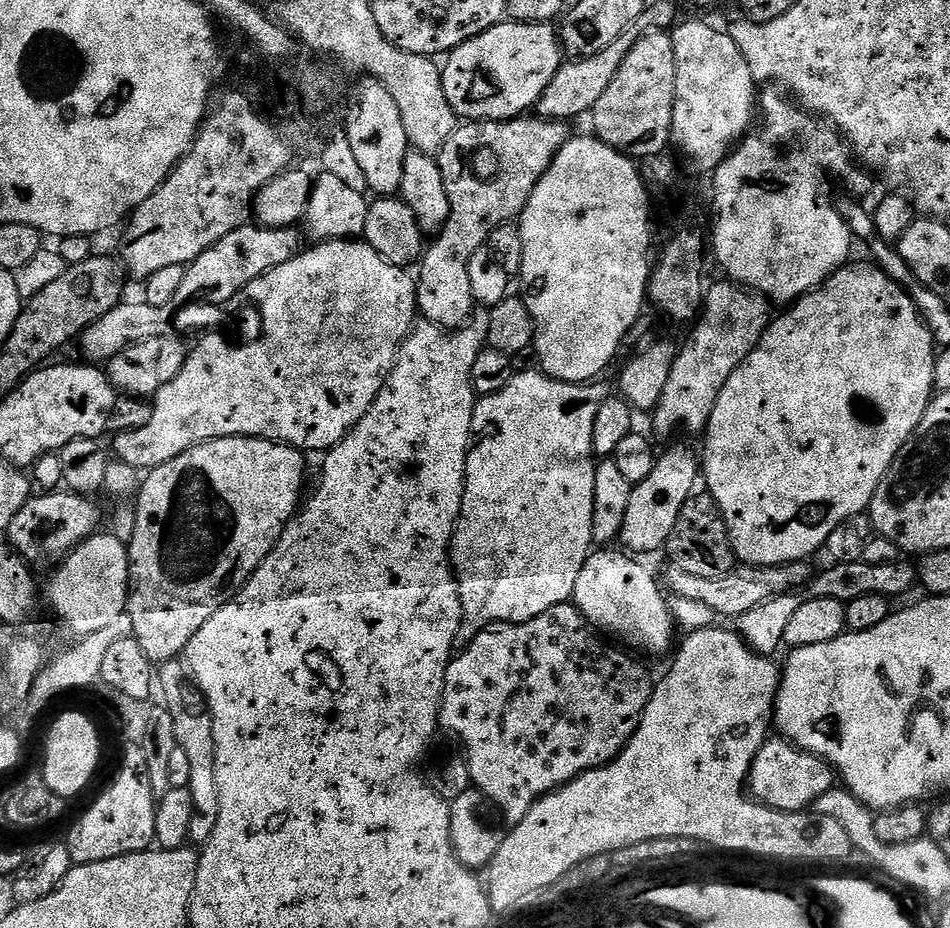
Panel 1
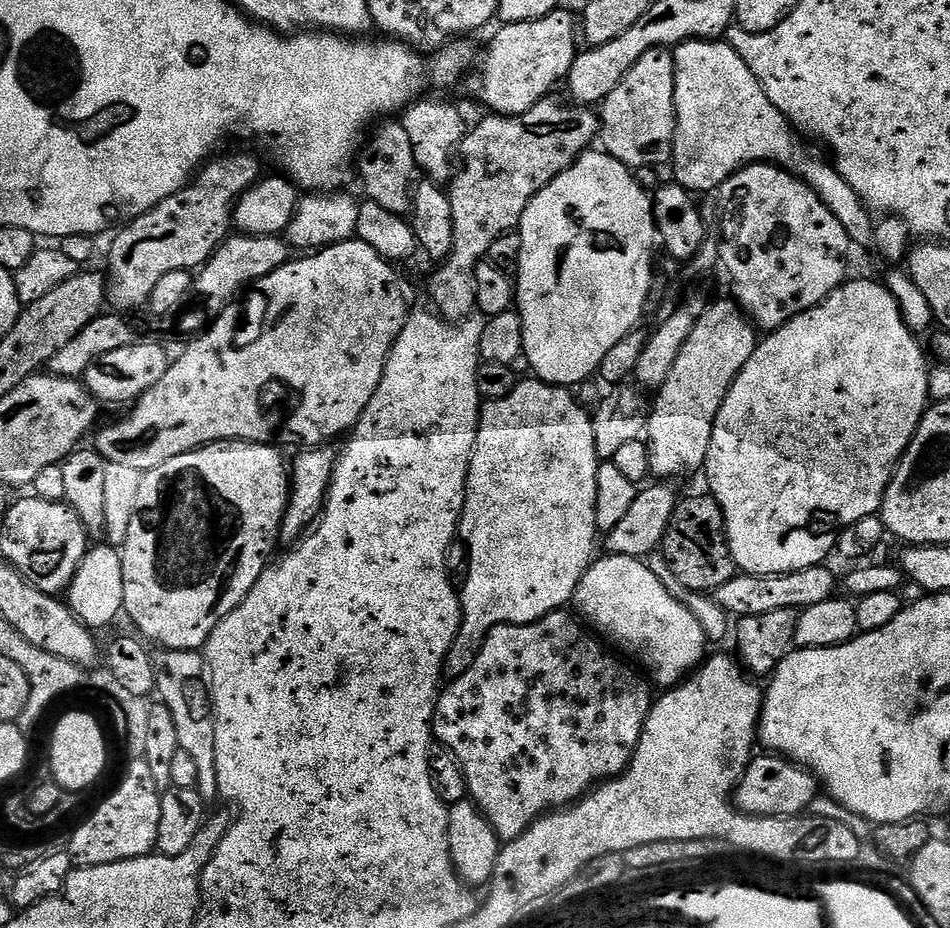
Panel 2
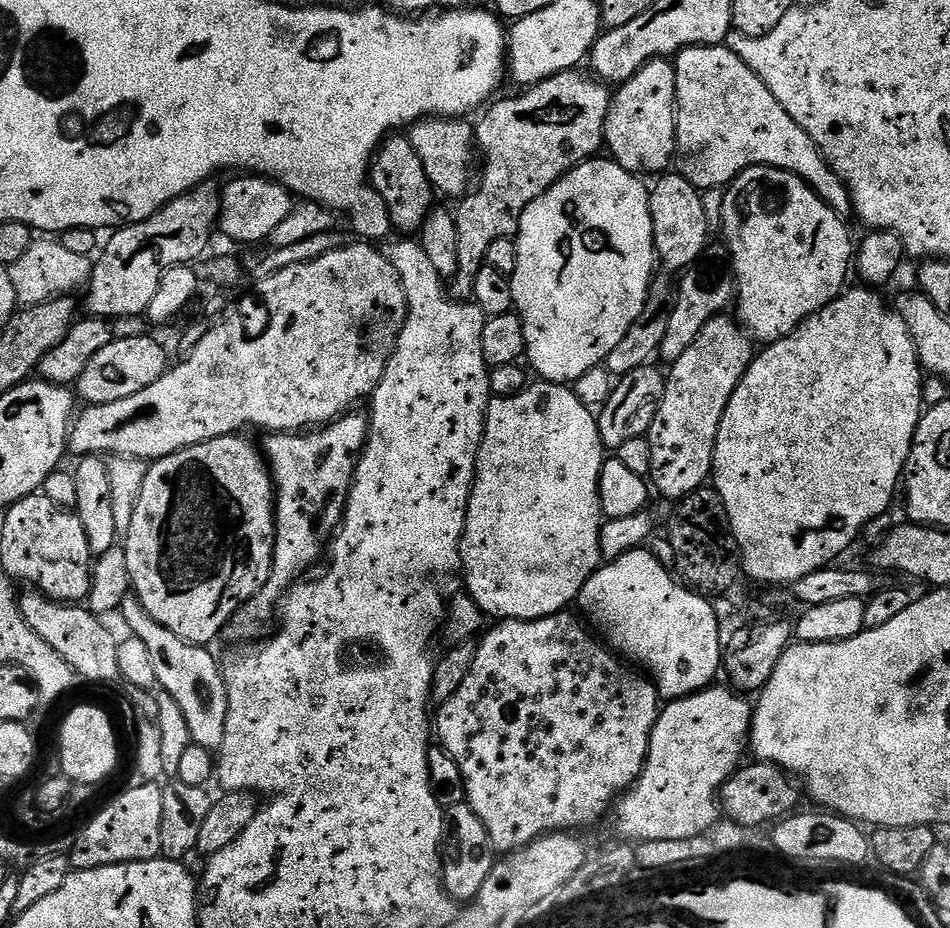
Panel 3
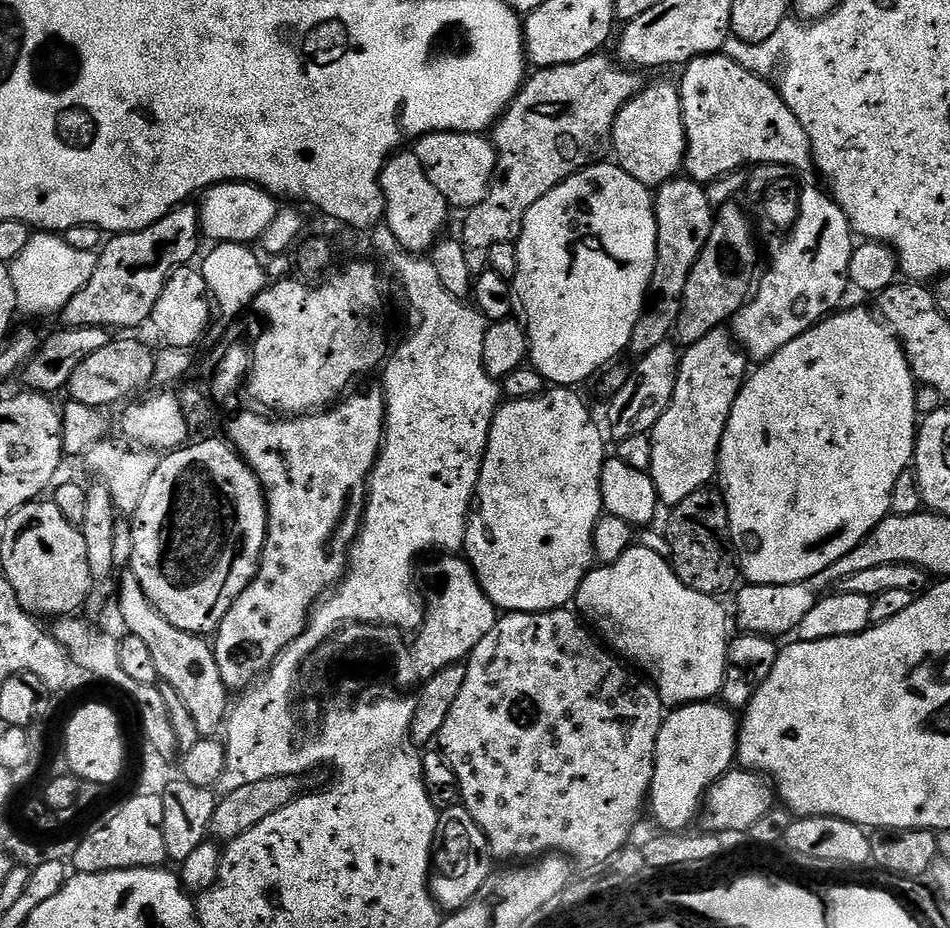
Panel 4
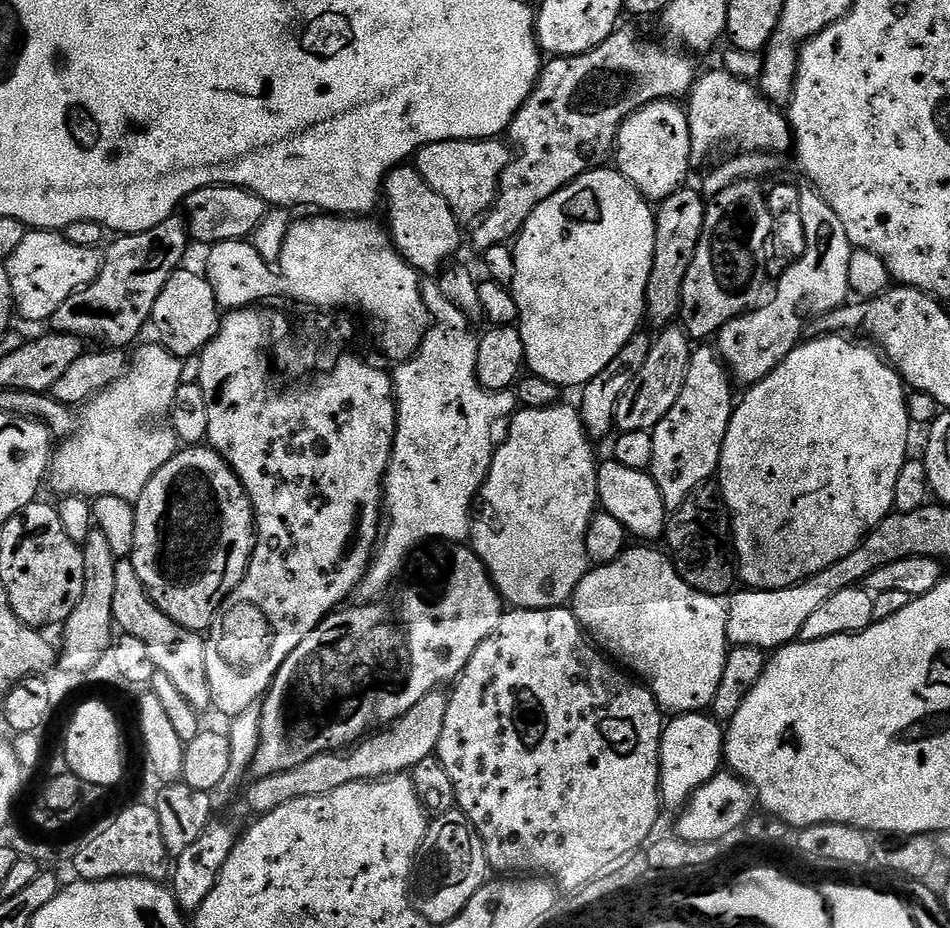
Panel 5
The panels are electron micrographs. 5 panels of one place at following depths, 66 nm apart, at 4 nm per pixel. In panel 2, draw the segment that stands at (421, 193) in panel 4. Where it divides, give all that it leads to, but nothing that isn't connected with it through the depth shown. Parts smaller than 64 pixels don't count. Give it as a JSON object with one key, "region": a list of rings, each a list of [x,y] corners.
{"region":[[[403,123],[383,124],[379,125],[381,128],[376,133],[373,131],[367,137],[368,145],[359,149],[360,180],[368,191],[367,199],[371,203],[382,206],[387,212],[408,214],[412,211],[414,181],[417,179],[415,176],[418,176],[414,150],[410,146],[410,134],[406,134]]]}

